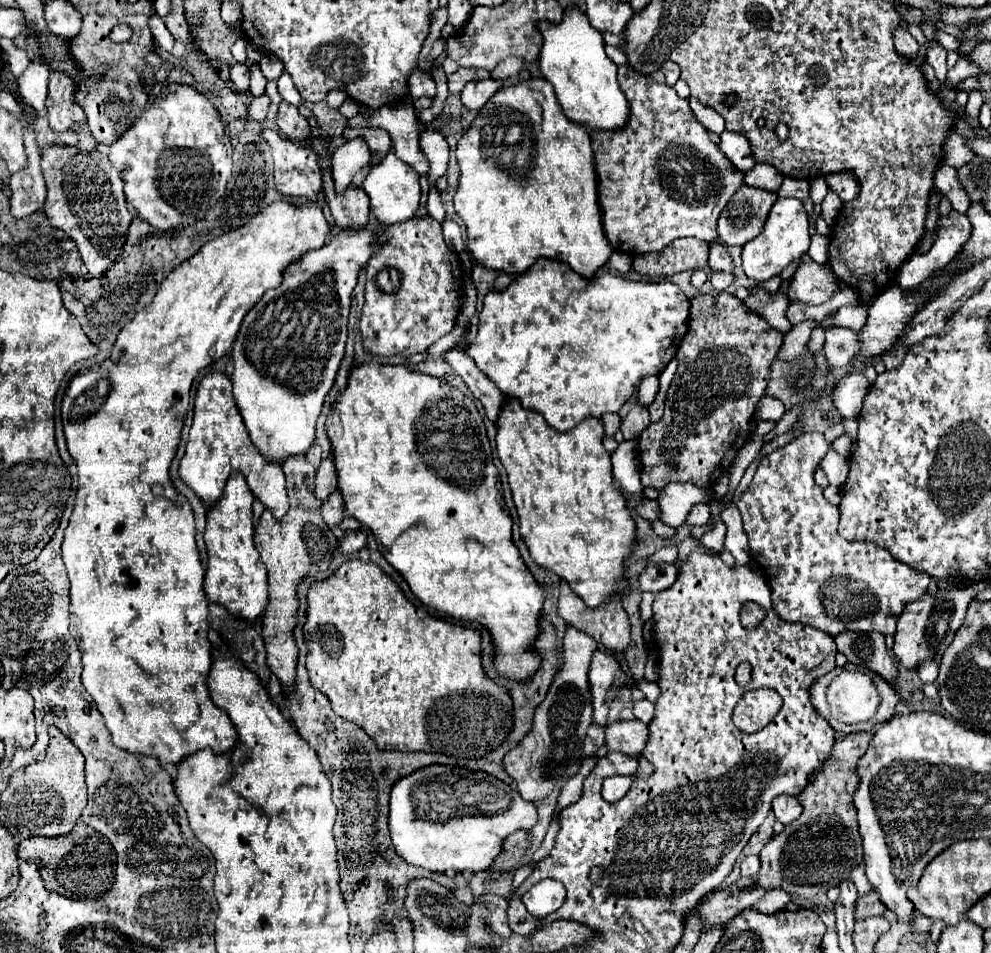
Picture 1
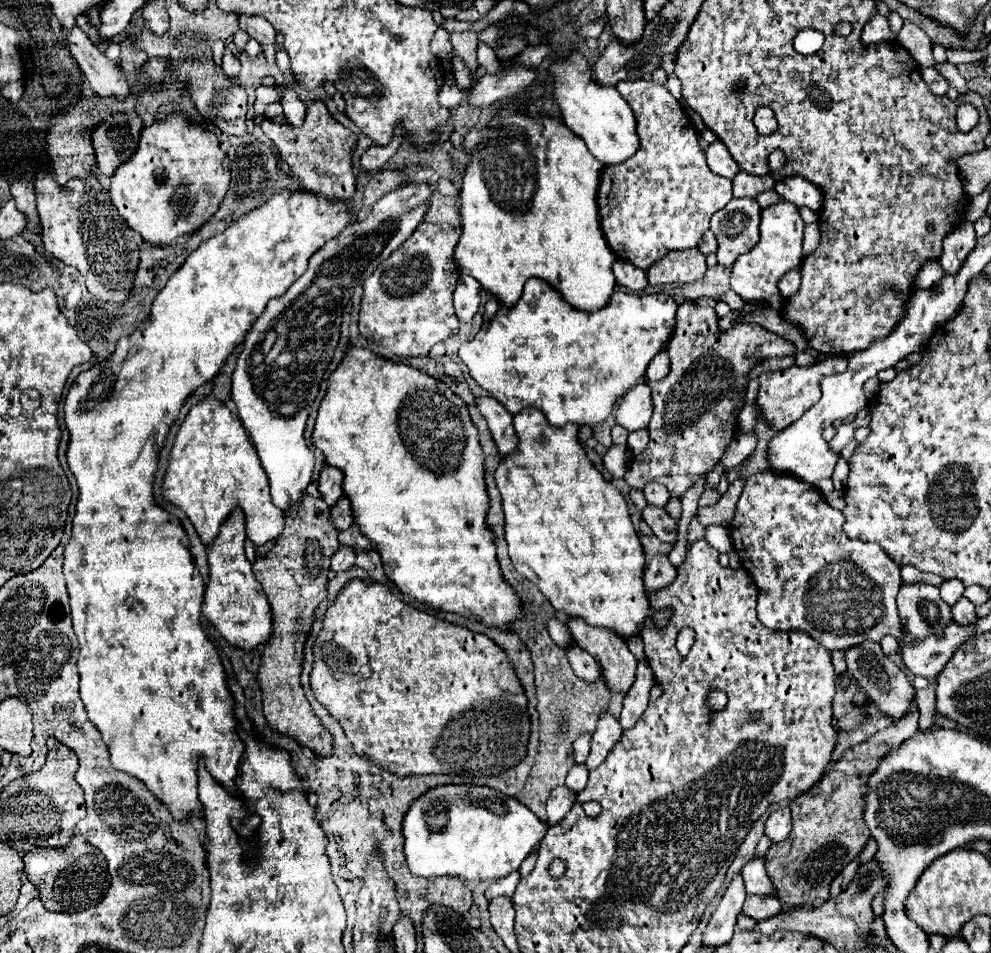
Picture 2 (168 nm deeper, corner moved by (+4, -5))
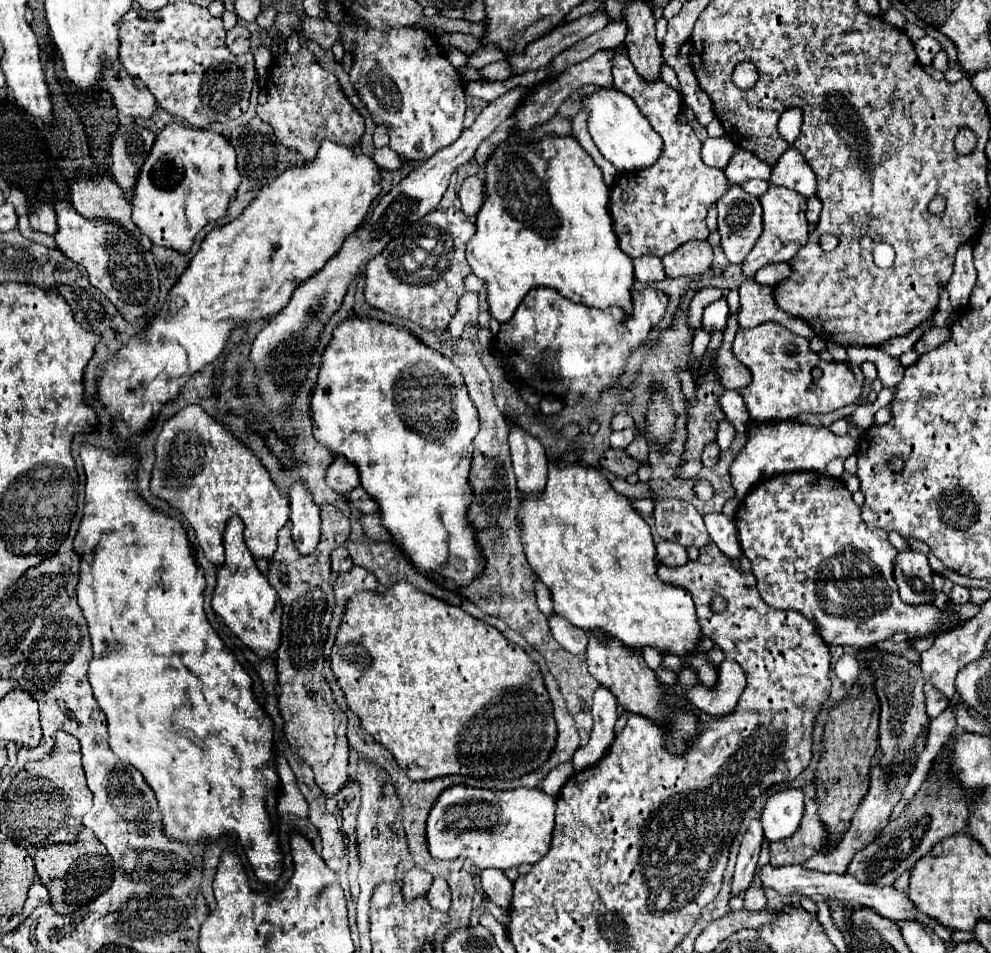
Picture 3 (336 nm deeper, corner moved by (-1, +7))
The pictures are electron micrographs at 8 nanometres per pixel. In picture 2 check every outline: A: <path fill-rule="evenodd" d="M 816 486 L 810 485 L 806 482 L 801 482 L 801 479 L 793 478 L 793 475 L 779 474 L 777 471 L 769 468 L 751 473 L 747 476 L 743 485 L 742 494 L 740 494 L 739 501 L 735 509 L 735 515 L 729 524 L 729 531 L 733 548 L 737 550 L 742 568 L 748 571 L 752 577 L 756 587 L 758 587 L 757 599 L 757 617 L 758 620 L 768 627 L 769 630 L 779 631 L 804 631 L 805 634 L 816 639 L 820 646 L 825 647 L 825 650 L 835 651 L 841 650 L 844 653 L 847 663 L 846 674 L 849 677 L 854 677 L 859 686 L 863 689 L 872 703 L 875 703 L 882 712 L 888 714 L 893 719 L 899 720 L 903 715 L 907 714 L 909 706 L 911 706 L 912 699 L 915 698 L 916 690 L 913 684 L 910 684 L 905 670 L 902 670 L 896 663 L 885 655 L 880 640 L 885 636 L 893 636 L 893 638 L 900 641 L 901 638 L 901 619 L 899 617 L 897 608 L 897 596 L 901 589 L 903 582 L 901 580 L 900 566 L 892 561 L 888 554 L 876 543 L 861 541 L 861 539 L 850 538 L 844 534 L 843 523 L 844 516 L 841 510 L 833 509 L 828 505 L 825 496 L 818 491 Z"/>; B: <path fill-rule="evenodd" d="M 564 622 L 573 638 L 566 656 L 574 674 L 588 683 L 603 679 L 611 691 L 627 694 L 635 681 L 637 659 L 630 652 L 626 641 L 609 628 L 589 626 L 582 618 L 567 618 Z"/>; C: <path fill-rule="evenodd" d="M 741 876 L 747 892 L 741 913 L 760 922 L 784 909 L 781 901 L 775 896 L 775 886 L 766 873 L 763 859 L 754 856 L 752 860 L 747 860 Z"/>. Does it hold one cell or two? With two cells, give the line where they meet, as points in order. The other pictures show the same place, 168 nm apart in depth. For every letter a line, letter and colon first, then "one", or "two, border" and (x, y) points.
A: two, border (879, 642), (862, 641), (850, 646), (843, 652)
B: two, border (573, 642), (583, 648), (598, 663), (601, 667), (603, 678)
C: two, border (747, 894), (771, 894), (774, 896)

